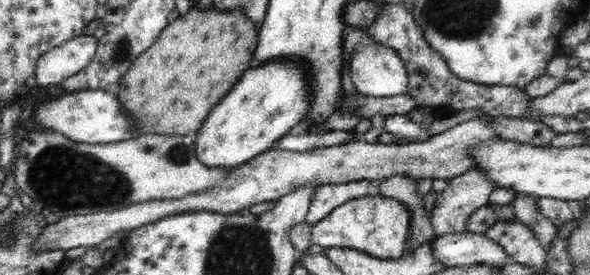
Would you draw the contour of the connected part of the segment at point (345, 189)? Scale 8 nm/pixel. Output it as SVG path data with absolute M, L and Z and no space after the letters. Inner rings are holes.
M369 180L318 185L313 192L313 200L311 200L311 206L309 206L304 222L313 227L323 218L327 218L327 214L331 214L335 208L344 202L373 194L375 194L375 190Z

